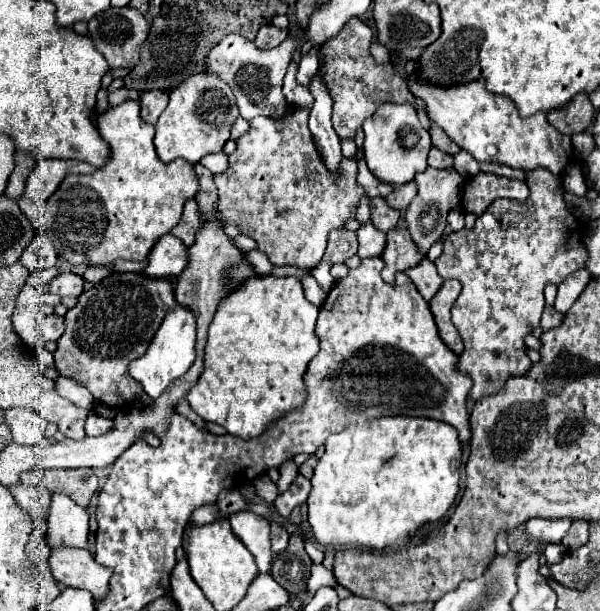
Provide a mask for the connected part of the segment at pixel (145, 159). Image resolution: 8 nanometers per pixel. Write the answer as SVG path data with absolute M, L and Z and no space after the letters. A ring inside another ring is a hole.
M124 101L116 107L110 107L96 119L100 135L112 147L112 155L106 167L96 169L90 175L68 175L58 191L48 199L46 217L56 215L56 221L48 221L50 225L58 225L58 237L50 237L56 251L64 249L64 259L80 265L102 265L118 259L144 261L150 253L152 245L174 225L178 225L182 207L188 199L194 199L198 191L198 177L194 167L184 159L174 159L170 163L162 163L154 151L154 125L148 125L140 117L138 101Z

